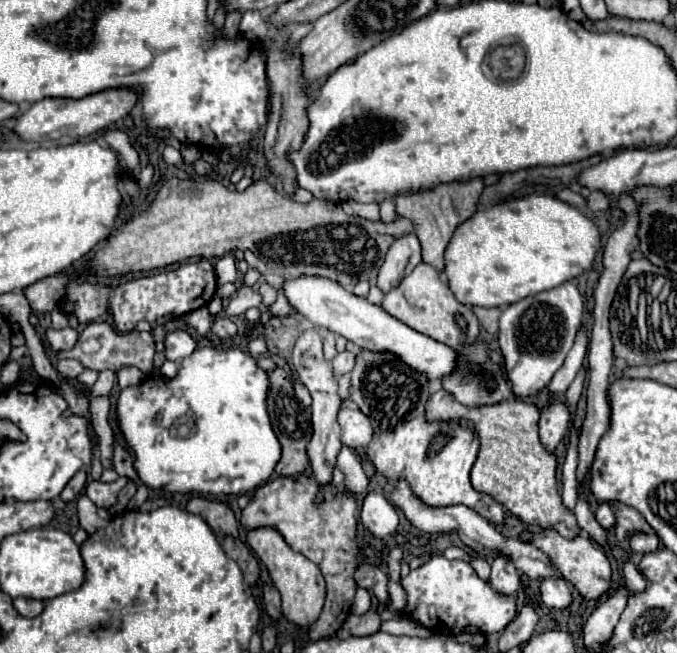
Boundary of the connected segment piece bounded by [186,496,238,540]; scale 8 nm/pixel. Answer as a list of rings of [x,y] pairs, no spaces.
[[[194,496],[186,502],[186,510],[202,516],[206,520],[206,524],[212,528],[212,532],[218,536],[218,540],[226,534],[238,536],[238,522],[234,518],[234,512],[226,504],[222,504],[218,500]]]

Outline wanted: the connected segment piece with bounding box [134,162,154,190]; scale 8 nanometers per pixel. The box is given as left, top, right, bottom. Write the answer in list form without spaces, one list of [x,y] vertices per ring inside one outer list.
[[[148,162],[148,166],[144,170],[140,170],[140,174],[136,174],[134,178],[136,178],[136,182],[140,184],[142,190],[148,190],[152,186],[152,178],[154,178],[154,166],[152,166],[152,162]]]

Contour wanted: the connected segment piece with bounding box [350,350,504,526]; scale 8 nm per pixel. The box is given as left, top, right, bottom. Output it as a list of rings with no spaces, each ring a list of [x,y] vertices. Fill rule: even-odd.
[[[358,352],[352,370],[350,400],[358,404],[374,428],[374,438],[368,444],[368,458],[376,472],[386,476],[392,486],[394,480],[406,480],[414,496],[424,504],[430,504],[432,508],[464,504],[476,510],[492,526],[504,526],[504,508],[490,496],[476,492],[470,484],[470,468],[478,454],[478,436],[472,422],[426,422],[426,384],[426,376],[408,368],[390,352]]]

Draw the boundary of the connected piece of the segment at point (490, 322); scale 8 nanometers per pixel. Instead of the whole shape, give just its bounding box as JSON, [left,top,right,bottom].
[472,308,500,334]

